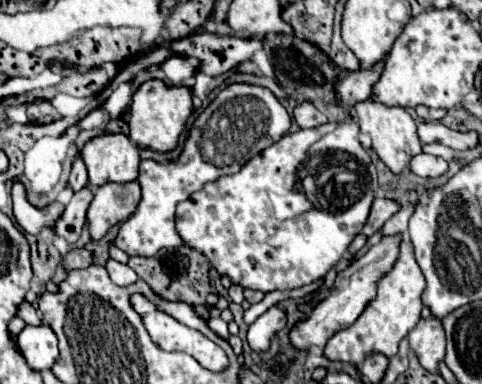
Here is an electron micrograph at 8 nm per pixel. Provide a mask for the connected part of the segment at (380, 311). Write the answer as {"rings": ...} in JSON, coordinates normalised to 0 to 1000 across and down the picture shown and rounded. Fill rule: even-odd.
{"rings":[[[836,620],[828,635],[828,667],[807,708],[799,708],[782,734],[782,771],[761,792],[749,823],[720,854],[695,865],[674,901],[674,927],[687,938],[712,938],[745,953],[766,917],[790,917],[803,932],[824,922],[828,891],[844,875],[853,854],[865,849],[873,833],[878,807],[878,755],[882,755],[882,719],[861,677],[853,625]]]}

